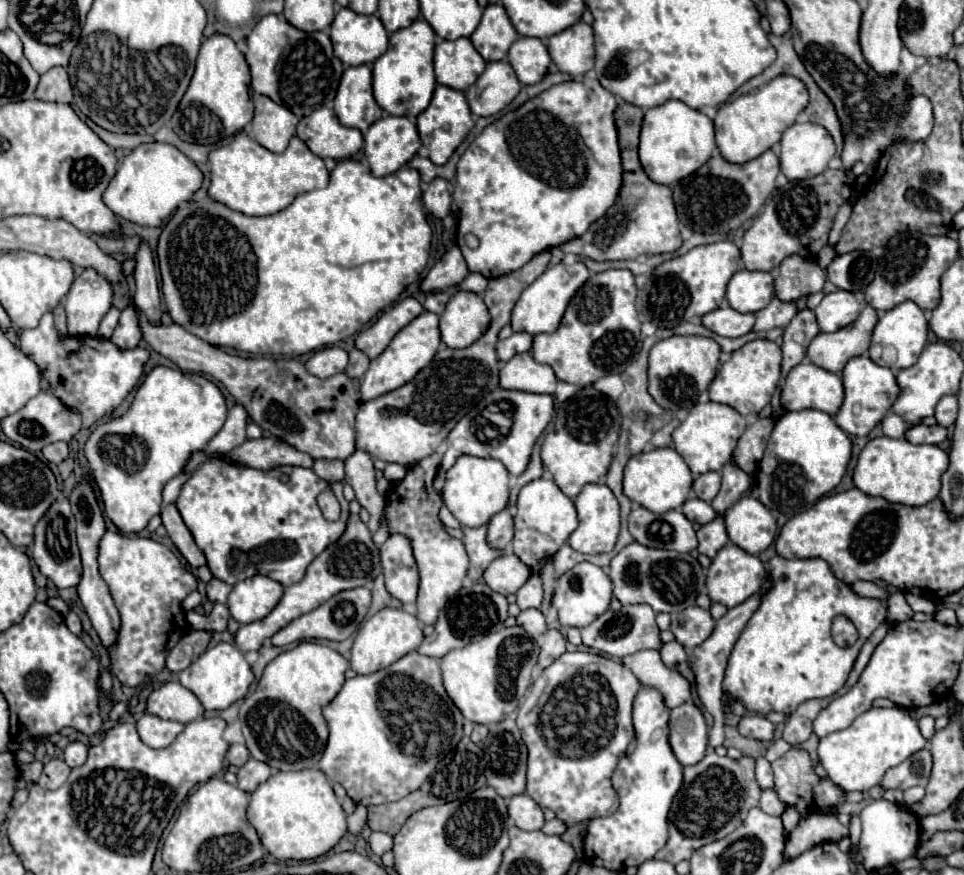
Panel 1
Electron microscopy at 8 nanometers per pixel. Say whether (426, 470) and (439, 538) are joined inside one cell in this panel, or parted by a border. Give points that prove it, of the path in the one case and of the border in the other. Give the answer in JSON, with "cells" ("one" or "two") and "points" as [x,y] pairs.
{"cells":"one","points":[[438,532]]}

